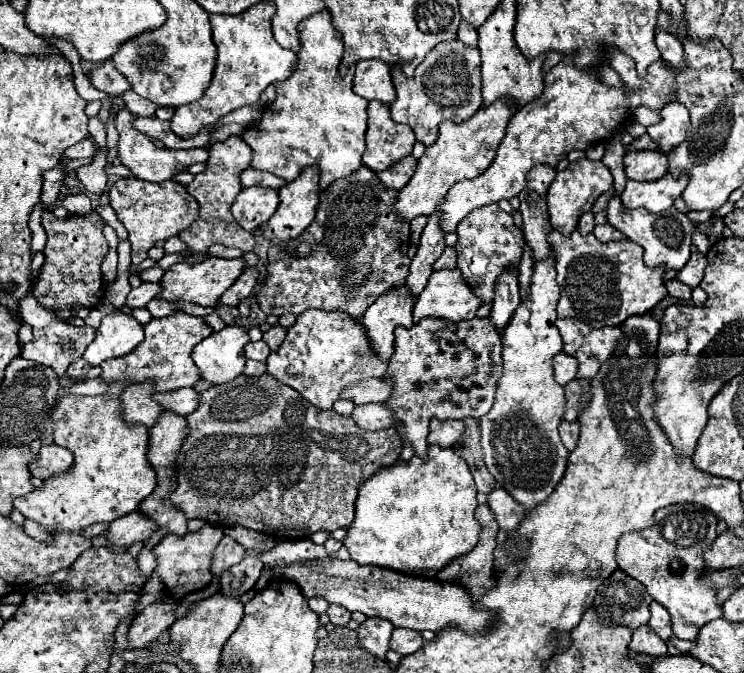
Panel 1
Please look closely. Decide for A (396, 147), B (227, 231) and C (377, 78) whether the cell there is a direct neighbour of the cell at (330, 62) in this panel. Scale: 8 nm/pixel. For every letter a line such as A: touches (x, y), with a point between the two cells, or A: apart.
A: touches (365, 133)
B: touches (249, 146)
C: touches (353, 87)

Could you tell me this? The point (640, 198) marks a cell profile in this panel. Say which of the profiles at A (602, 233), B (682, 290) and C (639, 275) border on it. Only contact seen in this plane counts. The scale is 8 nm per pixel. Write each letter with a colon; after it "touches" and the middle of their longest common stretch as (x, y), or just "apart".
A: apart
B: apart
C: apart

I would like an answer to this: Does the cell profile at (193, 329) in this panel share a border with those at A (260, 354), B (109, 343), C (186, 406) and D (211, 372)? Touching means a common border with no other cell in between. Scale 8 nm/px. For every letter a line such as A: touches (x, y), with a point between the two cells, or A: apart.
A: apart
B: touches (128, 352)
C: touches (173, 390)
D: touches (193, 359)

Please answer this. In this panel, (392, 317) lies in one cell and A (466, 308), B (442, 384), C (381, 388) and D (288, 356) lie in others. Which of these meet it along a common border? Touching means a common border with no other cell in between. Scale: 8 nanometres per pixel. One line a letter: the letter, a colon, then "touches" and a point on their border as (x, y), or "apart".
A: touches (412, 312)
B: touches (394, 337)
C: apart
D: touches (369, 343)

